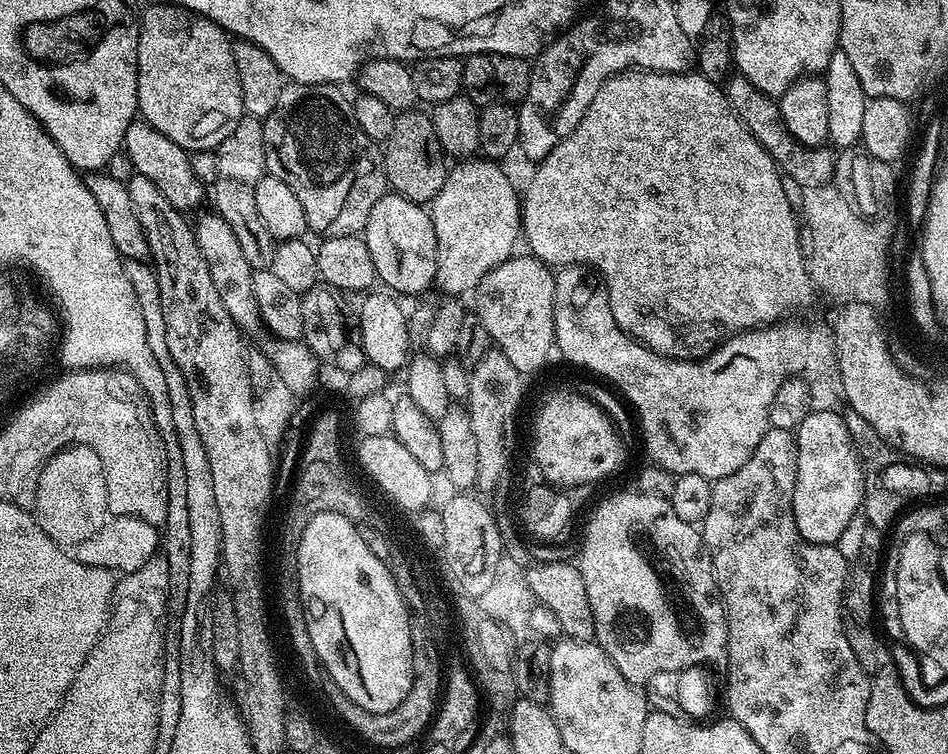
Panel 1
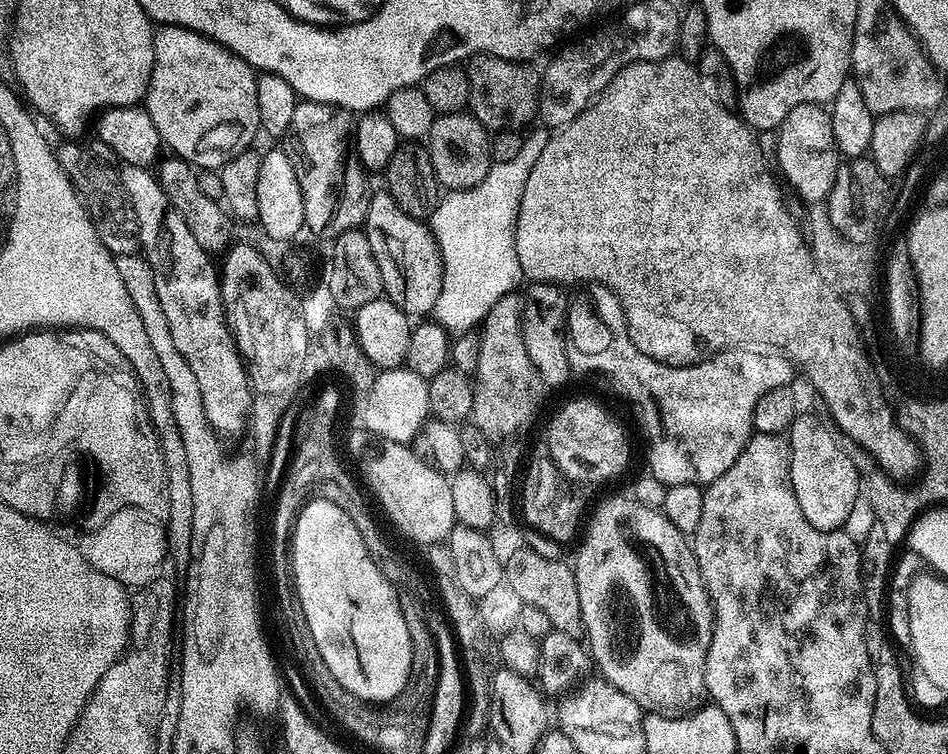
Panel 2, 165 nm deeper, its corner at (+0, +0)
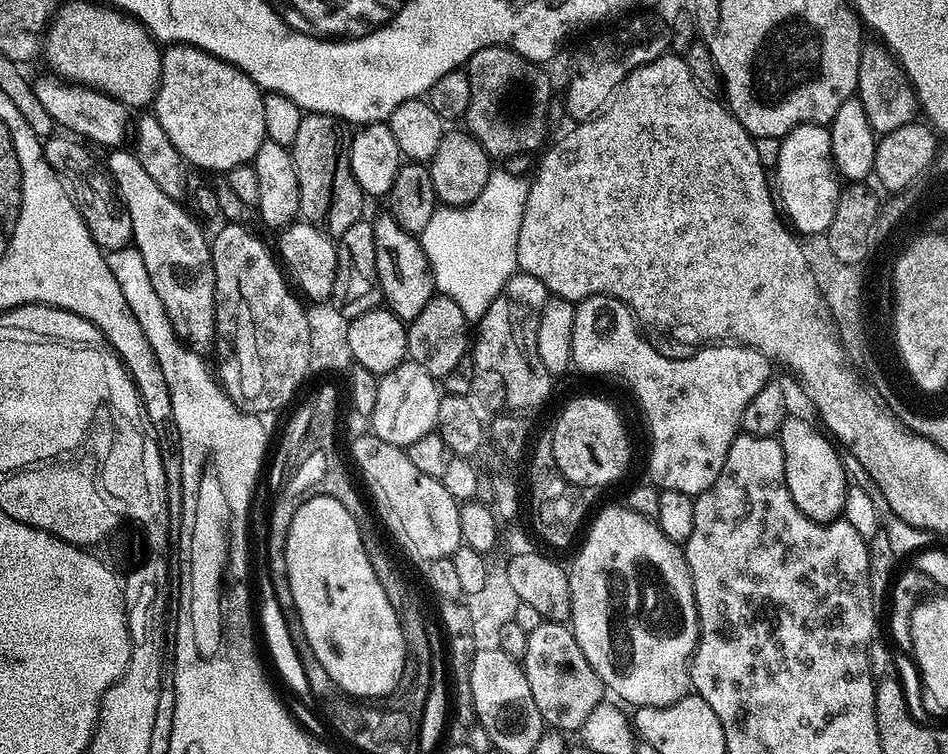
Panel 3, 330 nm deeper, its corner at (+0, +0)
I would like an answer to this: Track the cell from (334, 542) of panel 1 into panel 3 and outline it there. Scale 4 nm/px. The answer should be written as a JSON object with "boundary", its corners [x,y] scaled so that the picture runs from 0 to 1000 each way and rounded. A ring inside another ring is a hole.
{"boundary":[[[331,656],[309,680],[301,716],[302,756],[310,804],[327,862],[344,886],[347,903],[372,926],[400,926],[420,910],[426,893],[424,830],[383,727],[378,698],[368,676],[348,656]]]}

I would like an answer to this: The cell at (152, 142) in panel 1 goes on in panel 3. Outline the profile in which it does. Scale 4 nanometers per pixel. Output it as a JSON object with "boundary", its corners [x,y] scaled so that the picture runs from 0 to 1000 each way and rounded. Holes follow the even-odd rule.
{"boundary":[[[62,98],[54,99],[37,102],[34,106],[34,118],[36,125],[40,125],[40,135],[44,135],[55,160],[77,182],[111,191],[111,198],[114,199],[126,198],[130,192],[127,190],[130,188],[131,179],[134,175],[136,179],[137,175],[137,149],[133,139],[119,127],[113,127],[111,122],[104,122],[102,117],[79,110]]]}

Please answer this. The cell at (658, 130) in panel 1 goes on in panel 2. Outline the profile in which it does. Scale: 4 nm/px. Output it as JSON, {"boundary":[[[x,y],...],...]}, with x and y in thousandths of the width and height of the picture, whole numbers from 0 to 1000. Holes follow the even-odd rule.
{"boundary":[[[706,77],[673,80],[670,85],[659,85],[650,105],[645,106],[641,115],[621,137],[614,153],[581,182],[576,199],[573,199],[563,225],[559,228],[557,245],[551,256],[544,305],[546,345],[550,347],[552,365],[558,373],[569,373],[572,377],[639,379],[650,391],[656,406],[662,446],[669,459],[673,459],[677,469],[699,483],[710,483],[713,488],[746,477],[756,467],[767,467],[773,462],[792,459],[797,464],[818,464],[830,472],[853,504],[861,499],[855,505],[861,515],[861,524],[866,532],[873,525],[867,533],[868,540],[878,550],[877,561],[887,574],[890,572],[892,577],[899,578],[906,568],[924,568],[927,562],[929,566],[928,536],[924,532],[924,504],[920,493],[916,493],[916,483],[911,477],[911,467],[907,467],[903,440],[899,440],[895,414],[890,414],[890,407],[882,403],[879,393],[873,393],[869,377],[864,377],[857,366],[857,355],[850,347],[853,325],[850,322],[849,309],[845,300],[843,302],[835,293],[835,286],[823,261],[823,249],[819,245],[820,235],[816,228],[814,235],[810,223],[813,221],[804,204],[799,176],[775,147],[757,141],[757,135],[753,135],[745,125],[745,119],[741,119],[738,102],[727,81]]]}

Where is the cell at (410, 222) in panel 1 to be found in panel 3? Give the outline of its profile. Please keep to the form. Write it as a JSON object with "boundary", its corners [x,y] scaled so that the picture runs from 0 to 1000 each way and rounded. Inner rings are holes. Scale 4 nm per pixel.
{"boundary":[[[411,284],[392,292],[395,326],[399,347],[399,374],[405,391],[404,402],[421,424],[432,427],[449,411],[458,391],[457,362],[446,326],[436,309],[424,305]]]}

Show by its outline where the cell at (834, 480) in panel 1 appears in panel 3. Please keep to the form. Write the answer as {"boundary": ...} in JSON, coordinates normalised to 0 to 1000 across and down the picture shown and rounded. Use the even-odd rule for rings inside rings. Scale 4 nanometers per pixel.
{"boundary":[[[838,552],[831,556],[831,601],[827,605],[829,645],[842,676],[865,695],[873,695],[889,680],[897,646],[896,627],[890,627],[890,615],[881,594],[874,580],[858,558]]]}

